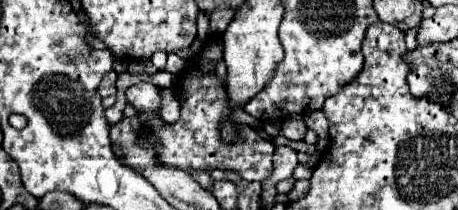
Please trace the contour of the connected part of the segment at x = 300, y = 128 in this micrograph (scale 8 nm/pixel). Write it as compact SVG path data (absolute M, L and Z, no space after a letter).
M288 116L288 120L284 120L282 124L282 136L288 140L304 140L306 136L306 124L302 116Z

